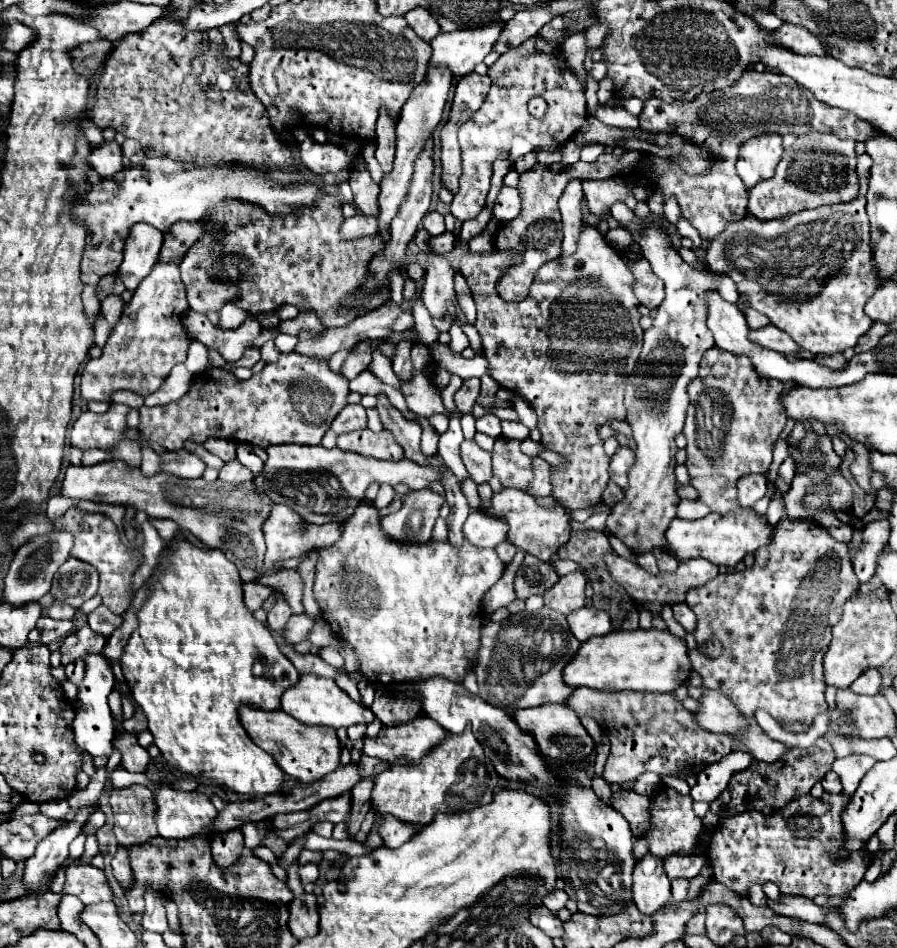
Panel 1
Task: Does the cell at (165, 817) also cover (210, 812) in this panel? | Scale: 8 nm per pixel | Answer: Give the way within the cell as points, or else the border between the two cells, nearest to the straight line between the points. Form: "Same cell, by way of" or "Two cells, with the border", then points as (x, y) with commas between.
Same cell, by way of (167, 805)

